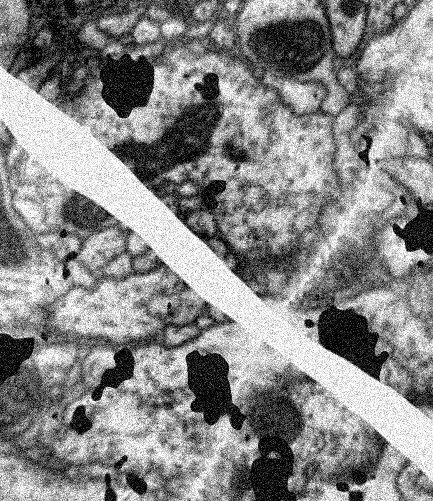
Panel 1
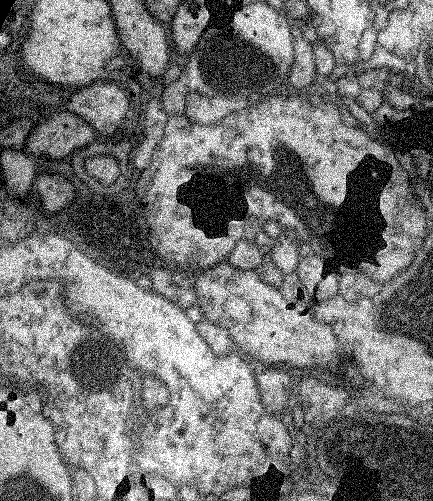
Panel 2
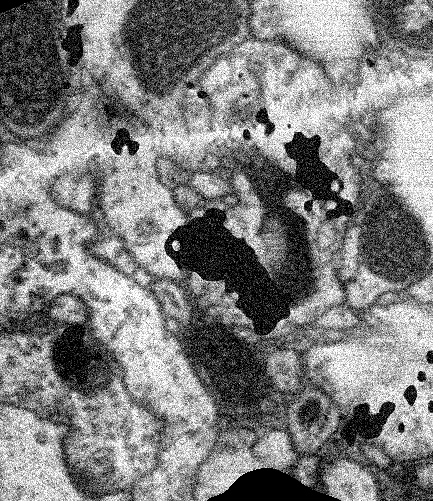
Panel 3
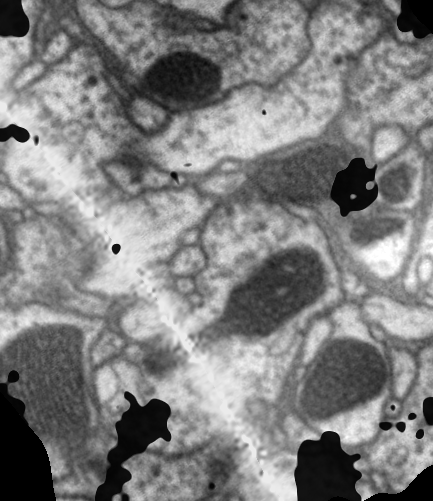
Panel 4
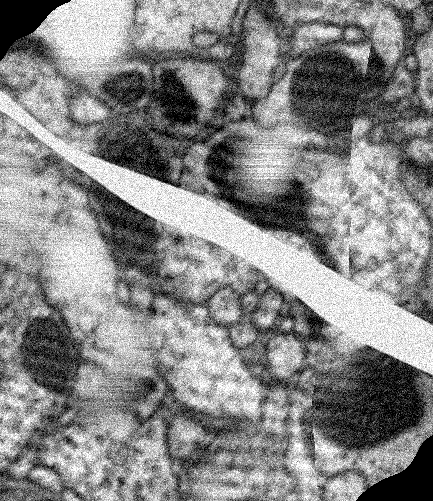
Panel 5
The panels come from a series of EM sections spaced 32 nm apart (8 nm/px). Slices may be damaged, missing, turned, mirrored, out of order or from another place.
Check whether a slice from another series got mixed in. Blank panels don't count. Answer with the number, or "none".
none

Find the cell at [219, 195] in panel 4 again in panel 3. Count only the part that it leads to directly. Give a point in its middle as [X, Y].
[174, 302]

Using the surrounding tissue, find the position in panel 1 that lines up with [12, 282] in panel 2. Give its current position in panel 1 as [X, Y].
[400, 351]

